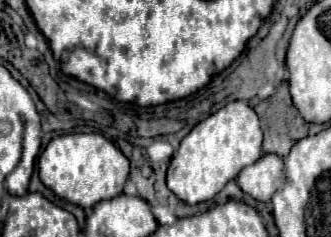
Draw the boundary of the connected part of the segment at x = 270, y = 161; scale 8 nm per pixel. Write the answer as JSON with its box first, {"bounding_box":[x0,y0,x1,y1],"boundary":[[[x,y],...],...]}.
{"bounding_box":[237,154,283,202],"boundary":[[[263,154],[255,164],[243,168],[237,176],[241,190],[255,200],[269,202],[283,180],[283,160],[277,154]]]}

